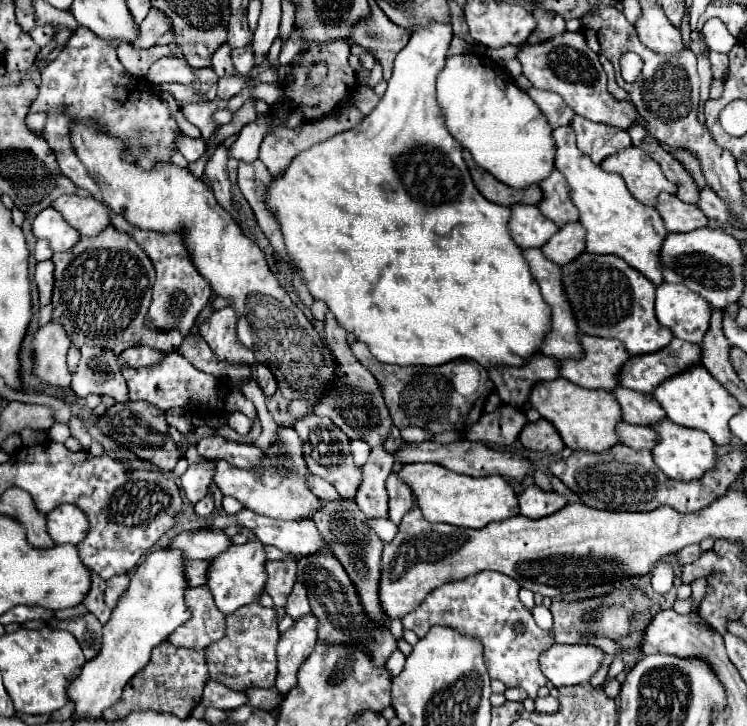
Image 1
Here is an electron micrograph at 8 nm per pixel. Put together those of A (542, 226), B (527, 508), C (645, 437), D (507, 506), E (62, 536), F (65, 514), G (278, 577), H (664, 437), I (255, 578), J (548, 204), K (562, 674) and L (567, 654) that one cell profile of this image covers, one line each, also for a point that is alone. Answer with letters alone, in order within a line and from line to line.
A
B
C
D
E F
G
H
I
J
K L

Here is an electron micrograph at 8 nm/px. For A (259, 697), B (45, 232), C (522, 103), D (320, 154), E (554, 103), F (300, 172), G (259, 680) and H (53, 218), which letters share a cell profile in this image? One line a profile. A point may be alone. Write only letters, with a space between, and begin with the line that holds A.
A
B H
C
D F
E
G

